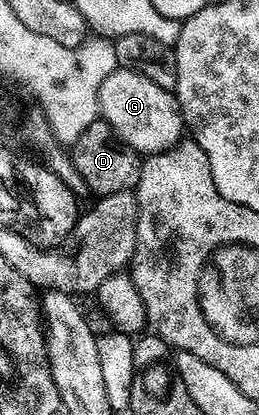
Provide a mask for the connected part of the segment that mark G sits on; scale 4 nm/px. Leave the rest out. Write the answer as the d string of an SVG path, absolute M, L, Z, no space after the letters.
M117 67L109 75L109 79L101 83L99 113L102 120L110 123L116 135L140 155L171 149L179 144L185 133L179 98L172 90L157 87L153 79L145 79L145 75L132 69Z

